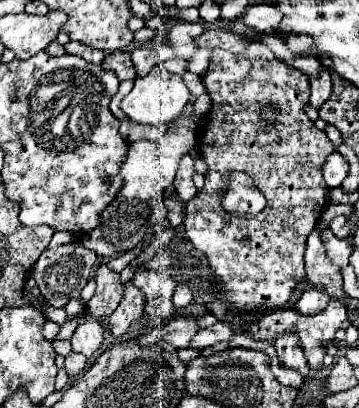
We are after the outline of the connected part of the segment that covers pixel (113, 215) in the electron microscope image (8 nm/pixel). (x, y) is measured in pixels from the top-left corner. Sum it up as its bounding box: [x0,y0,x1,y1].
[81,127,193,257]

